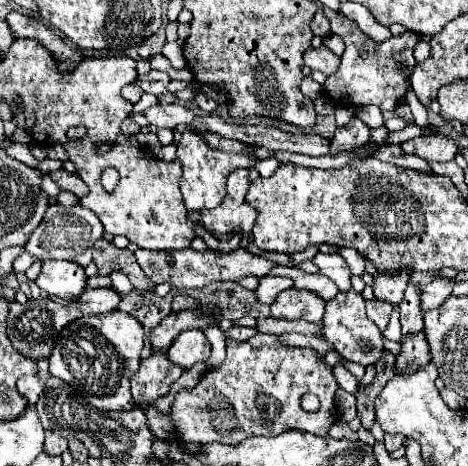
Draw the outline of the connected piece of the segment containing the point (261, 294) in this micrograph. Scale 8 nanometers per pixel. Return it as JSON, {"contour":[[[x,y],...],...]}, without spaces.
{"contour":[[[262,276],[260,278],[260,284],[256,288],[256,296],[260,302],[266,302],[266,304],[272,304],[274,298],[282,292],[282,290],[288,290],[288,288],[294,288],[294,280],[292,278],[274,278],[274,276]]]}

